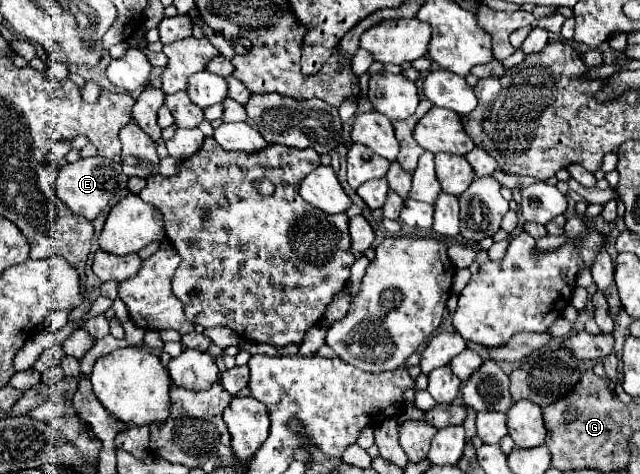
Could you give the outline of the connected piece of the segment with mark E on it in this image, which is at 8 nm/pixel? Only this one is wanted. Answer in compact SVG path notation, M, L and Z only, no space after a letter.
M93 156L93 158L81 158L73 164L65 164L59 168L57 176L57 196L79 216L85 216L87 220L95 220L95 216L109 206L111 202L119 202L129 194L127 190L127 176L123 174L121 162L113 162L109 158Z

